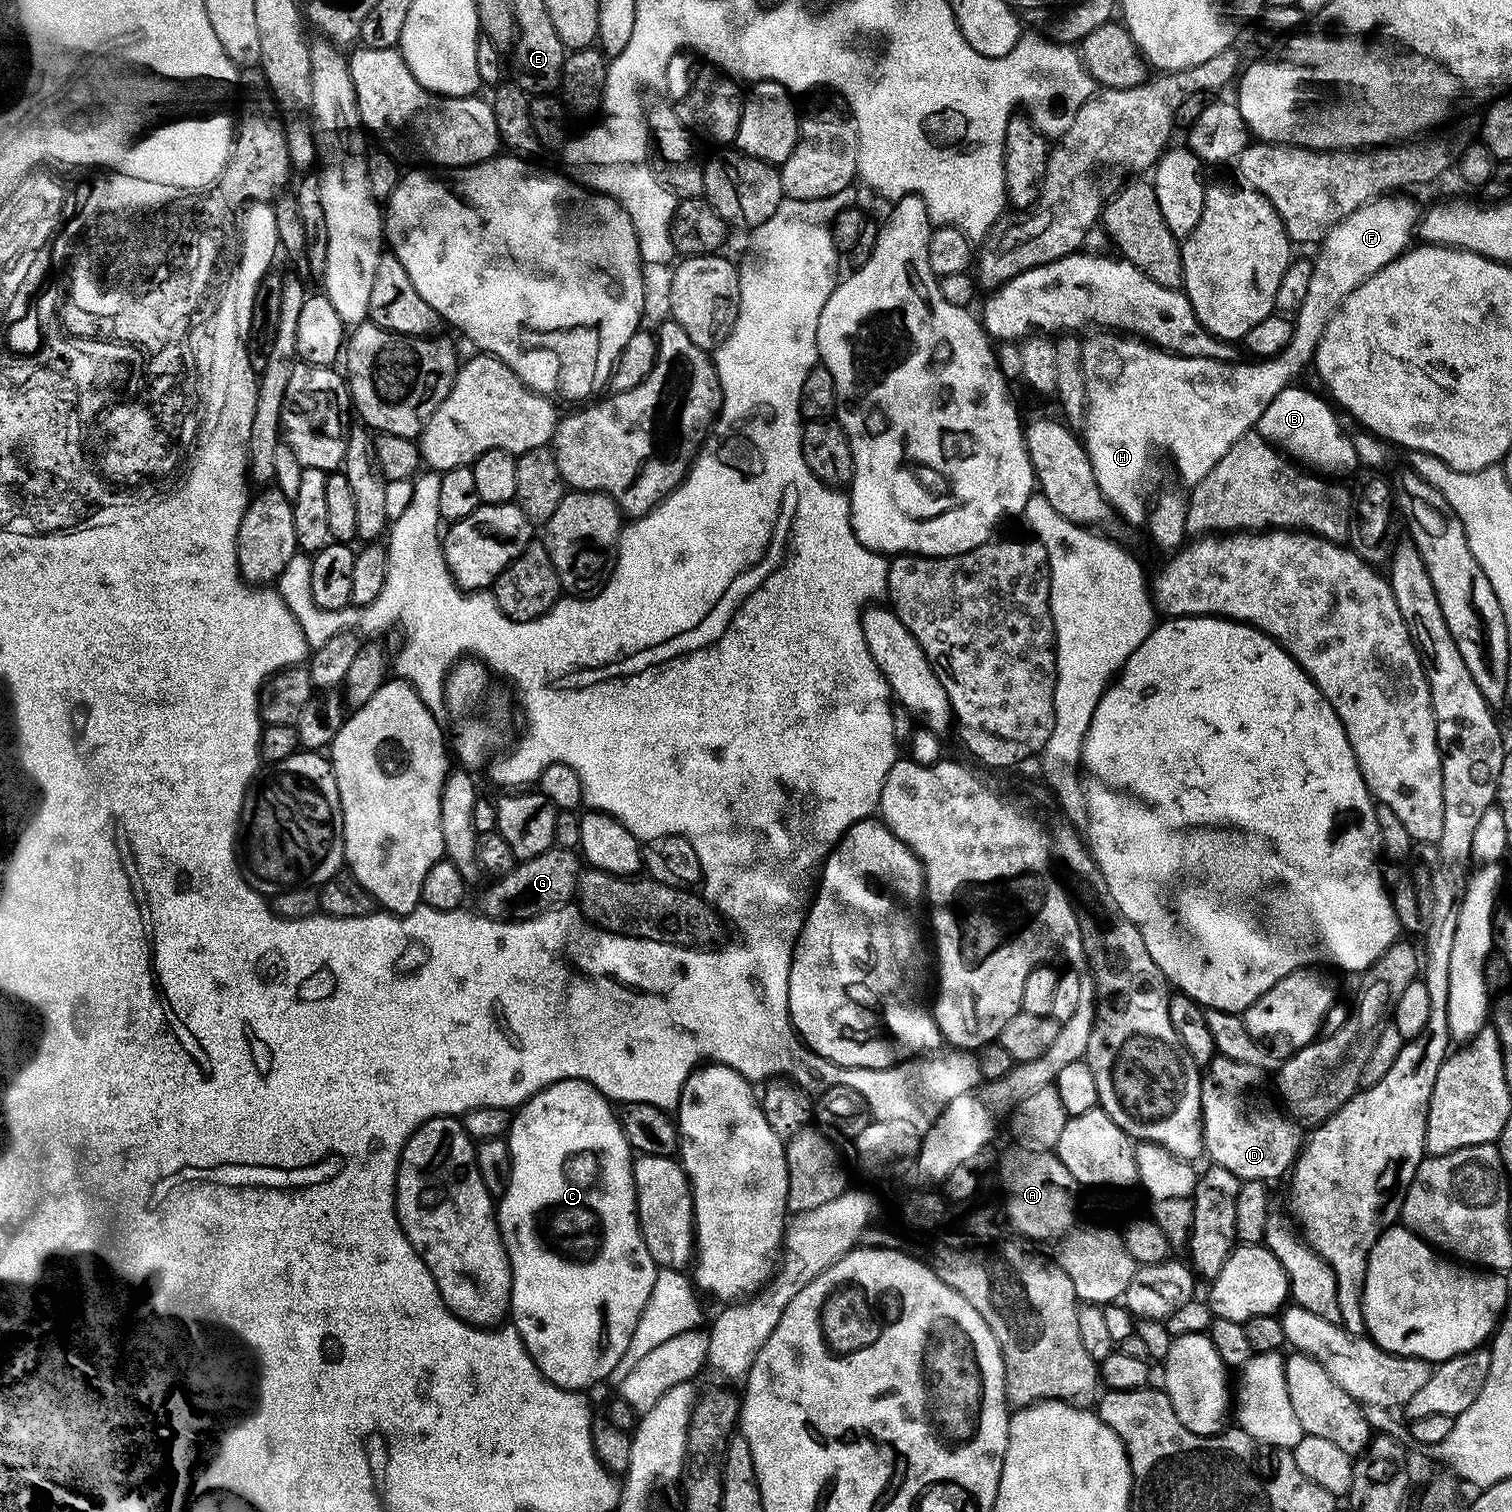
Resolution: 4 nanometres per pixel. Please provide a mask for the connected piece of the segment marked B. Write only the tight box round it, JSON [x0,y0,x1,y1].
[1258,386,1358,474]

